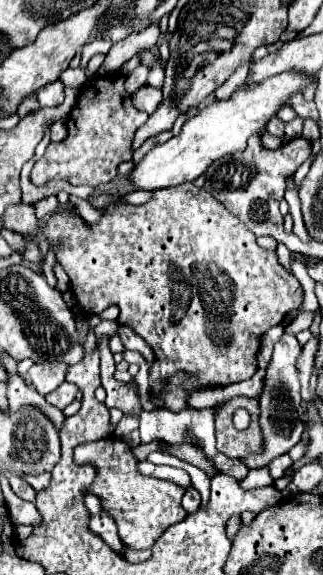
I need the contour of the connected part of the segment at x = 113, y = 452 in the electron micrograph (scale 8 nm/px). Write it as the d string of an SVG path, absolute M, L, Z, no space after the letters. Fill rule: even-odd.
M110 436L98 442L84 442L74 448L74 462L94 464L96 478L94 484L90 484L88 494L100 498L102 510L114 518L118 526L118 536L126 548L130 550L150 548L166 528L186 518L186 510L180 504L184 488L174 484L172 480L144 476L138 470L138 458L130 450L126 440Z

